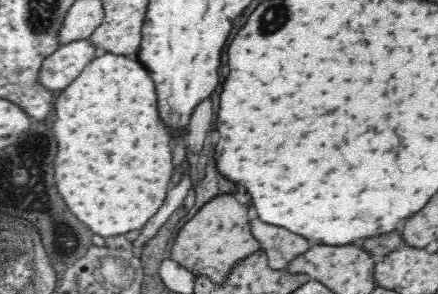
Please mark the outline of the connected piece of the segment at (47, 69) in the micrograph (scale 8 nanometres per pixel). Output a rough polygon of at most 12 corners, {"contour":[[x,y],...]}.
{"contour":[[88,39],[59,46],[36,81],[66,88],[96,55]]}

